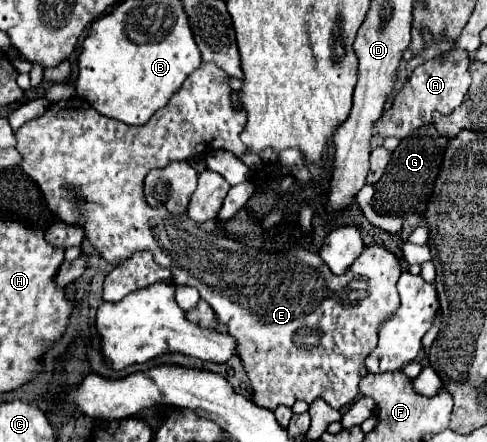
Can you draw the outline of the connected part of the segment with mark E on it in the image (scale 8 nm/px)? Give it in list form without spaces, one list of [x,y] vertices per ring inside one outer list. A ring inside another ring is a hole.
[[[202,63],[184,81],[184,87],[172,95],[168,107],[156,111],[142,127],[116,123],[114,119],[102,117],[84,103],[84,99],[70,97],[52,103],[44,115],[22,125],[16,131],[16,149],[22,155],[24,173],[38,183],[50,211],[64,223],[82,225],[86,239],[108,263],[122,263],[132,253],[146,249],[160,267],[172,271],[176,285],[192,285],[200,291],[200,297],[214,309],[218,321],[228,325],[228,333],[236,337],[238,353],[250,375],[254,403],[258,403],[258,407],[276,411],[278,405],[292,407],[296,401],[312,403],[314,399],[324,399],[330,407],[342,409],[358,395],[364,359],[376,347],[378,325],[400,305],[396,281],[402,271],[398,259],[384,247],[372,245],[362,251],[348,273],[338,277],[318,253],[308,249],[264,253],[262,249],[230,241],[230,237],[206,233],[194,221],[182,215],[168,215],[168,211],[148,207],[144,201],[142,181],[154,167],[184,161],[194,153],[208,151],[212,143],[214,149],[226,149],[238,157],[250,153],[240,139],[244,119],[244,111],[234,107],[228,75],[220,71],[216,63]]]

